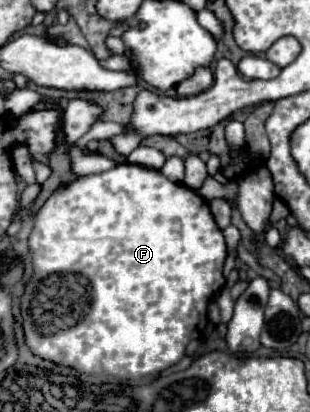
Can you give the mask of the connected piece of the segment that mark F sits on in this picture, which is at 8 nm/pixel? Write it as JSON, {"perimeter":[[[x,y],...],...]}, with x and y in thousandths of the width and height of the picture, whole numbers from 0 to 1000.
{"perimeter":[[[377,398],[371,408],[319,422],[287,422],[261,427],[210,456],[177,461],[126,519],[113,524],[106,563],[94,573],[94,607],[100,607],[100,631],[106,631],[106,670],[81,689],[81,709],[68,718],[68,767],[74,767],[74,811],[81,811],[81,835],[94,850],[139,869],[158,874],[184,888],[216,888],[242,893],[255,903],[281,908],[345,908],[345,913],[377,913],[377,917],[410,917],[410,922],[442,922],[461,913],[487,913],[500,903],[519,903],[558,883],[571,883],[590,859],[597,840],[610,825],[642,820],[642,801],[655,801],[668,782],[668,743],[681,723],[726,694],[726,670],[719,670],[719,641],[732,626],[732,597],[719,563],[700,553],[687,519],[674,510],[674,495],[655,476],[642,476],[629,461],[603,456],[597,447],[571,447],[539,437],[513,413],[500,408],[468,408],[442,398]]]}

